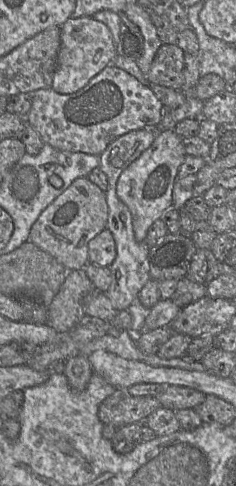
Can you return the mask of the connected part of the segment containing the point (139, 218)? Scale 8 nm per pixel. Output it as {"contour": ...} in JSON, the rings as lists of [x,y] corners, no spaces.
{"contour":[[[161,129],[152,145],[120,175],[116,193],[132,216],[135,239],[146,244],[150,226],[173,207],[173,188],[180,166],[186,156],[180,136],[172,129]]]}

